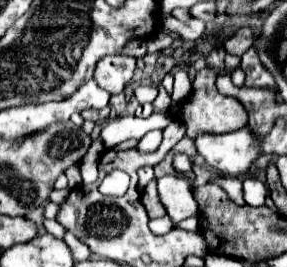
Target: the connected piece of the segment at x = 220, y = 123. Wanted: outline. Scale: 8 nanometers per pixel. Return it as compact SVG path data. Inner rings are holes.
M206 67L202 71L196 73L194 81L192 81L192 93L186 101L180 103L180 121L186 127L186 137L190 137L192 141L202 135L202 133L210 133L210 135L218 135L218 133L232 133L236 129L242 129L248 125L248 113L244 109L244 105L234 99L234 97L226 97L220 95L216 89L216 71Z

